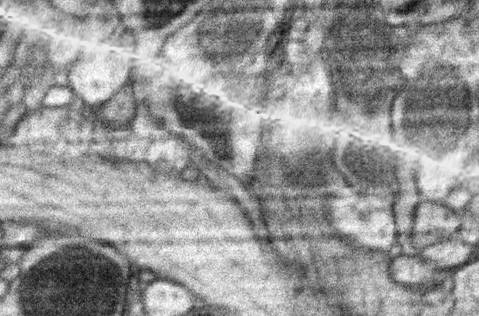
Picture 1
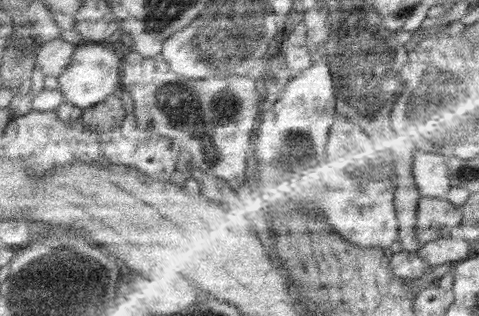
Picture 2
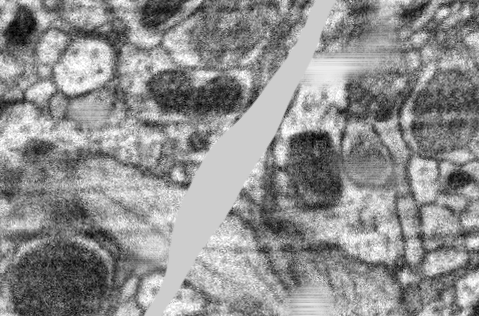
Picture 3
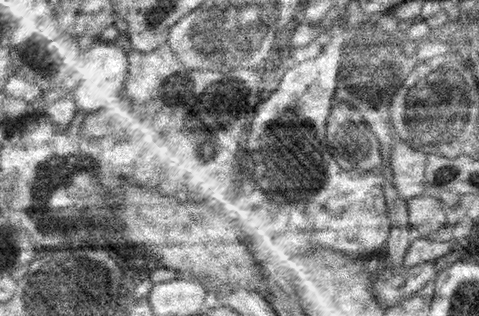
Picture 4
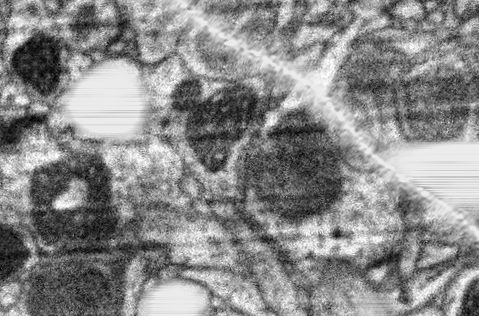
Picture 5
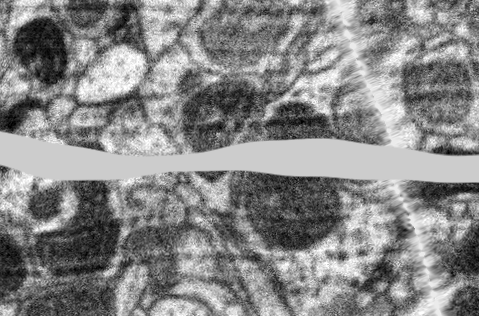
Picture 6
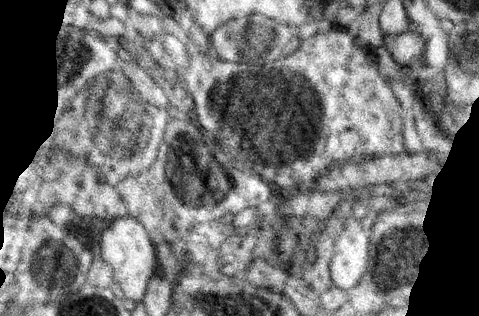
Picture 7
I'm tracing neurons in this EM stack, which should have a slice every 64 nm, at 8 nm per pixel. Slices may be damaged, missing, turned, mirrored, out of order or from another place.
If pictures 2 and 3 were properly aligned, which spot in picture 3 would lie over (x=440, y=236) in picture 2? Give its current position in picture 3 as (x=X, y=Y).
(x=442, y=245)

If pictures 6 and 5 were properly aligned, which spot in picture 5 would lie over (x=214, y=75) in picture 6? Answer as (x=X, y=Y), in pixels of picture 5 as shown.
(x=212, y=84)

